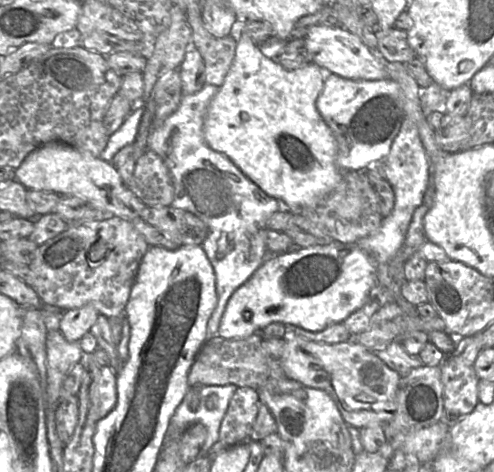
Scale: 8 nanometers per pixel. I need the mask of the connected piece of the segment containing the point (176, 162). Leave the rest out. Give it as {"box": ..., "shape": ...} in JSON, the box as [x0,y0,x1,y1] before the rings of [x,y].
{"box":[148,84,289,337],"shape":[[[211,84],[196,93],[181,97],[178,108],[155,129],[148,139],[148,148],[164,161],[171,175],[174,196],[171,207],[186,210],[200,218],[208,227],[208,235],[201,244],[211,262],[216,278],[217,305],[208,322],[208,337],[218,334],[221,318],[231,295],[243,285],[264,261],[267,247],[263,231],[271,215],[289,209],[281,200],[267,195],[250,180],[226,155],[213,149],[206,141],[205,122],[209,104],[219,87]]]}

